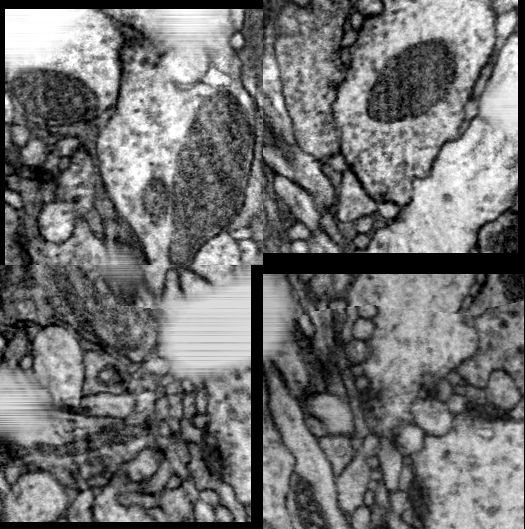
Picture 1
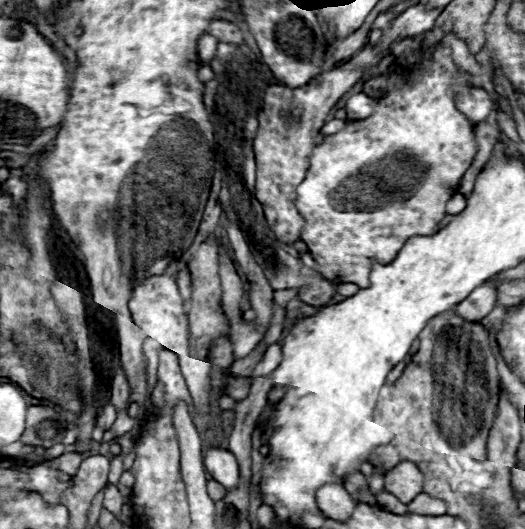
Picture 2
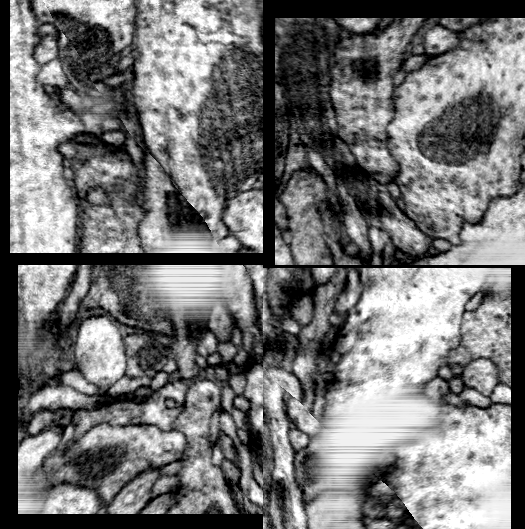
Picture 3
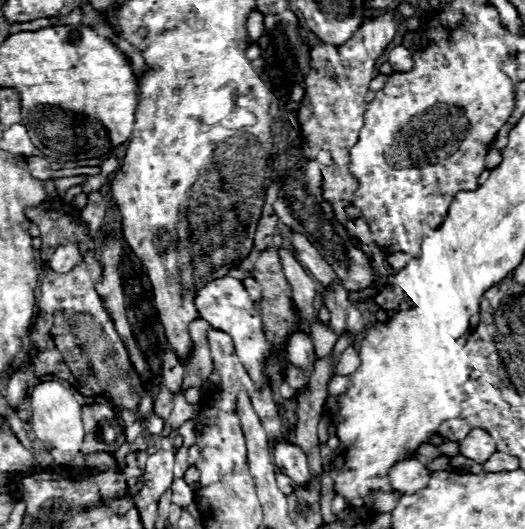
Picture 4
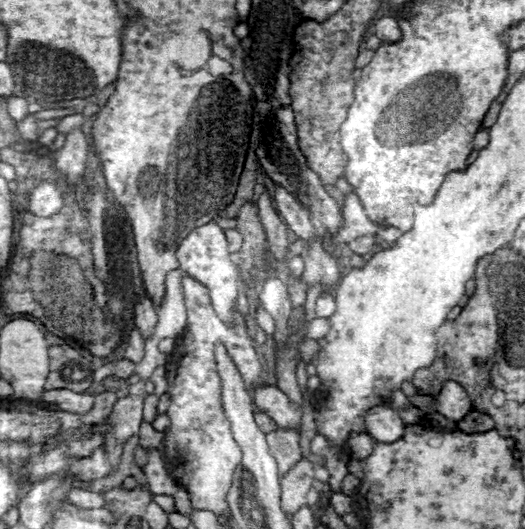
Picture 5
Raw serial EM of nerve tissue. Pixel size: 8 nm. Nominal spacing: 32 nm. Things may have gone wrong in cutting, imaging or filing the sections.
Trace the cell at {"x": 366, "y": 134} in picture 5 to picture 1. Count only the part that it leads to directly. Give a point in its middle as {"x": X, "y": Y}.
{"x": 416, "y": 65}

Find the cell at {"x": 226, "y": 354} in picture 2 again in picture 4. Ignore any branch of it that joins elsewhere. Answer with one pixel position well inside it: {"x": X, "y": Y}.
{"x": 300, "y": 350}

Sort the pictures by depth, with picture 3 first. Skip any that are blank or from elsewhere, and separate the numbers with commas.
3, 2, 4, 5, 1

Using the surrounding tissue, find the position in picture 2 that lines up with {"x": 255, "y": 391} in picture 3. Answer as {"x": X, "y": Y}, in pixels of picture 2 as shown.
{"x": 143, "y": 462}

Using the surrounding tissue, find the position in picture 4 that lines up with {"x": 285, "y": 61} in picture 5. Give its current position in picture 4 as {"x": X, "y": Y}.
{"x": 297, "y": 83}

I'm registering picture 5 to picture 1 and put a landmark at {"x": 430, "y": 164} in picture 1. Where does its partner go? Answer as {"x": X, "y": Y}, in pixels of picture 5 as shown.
{"x": 433, "y": 192}

